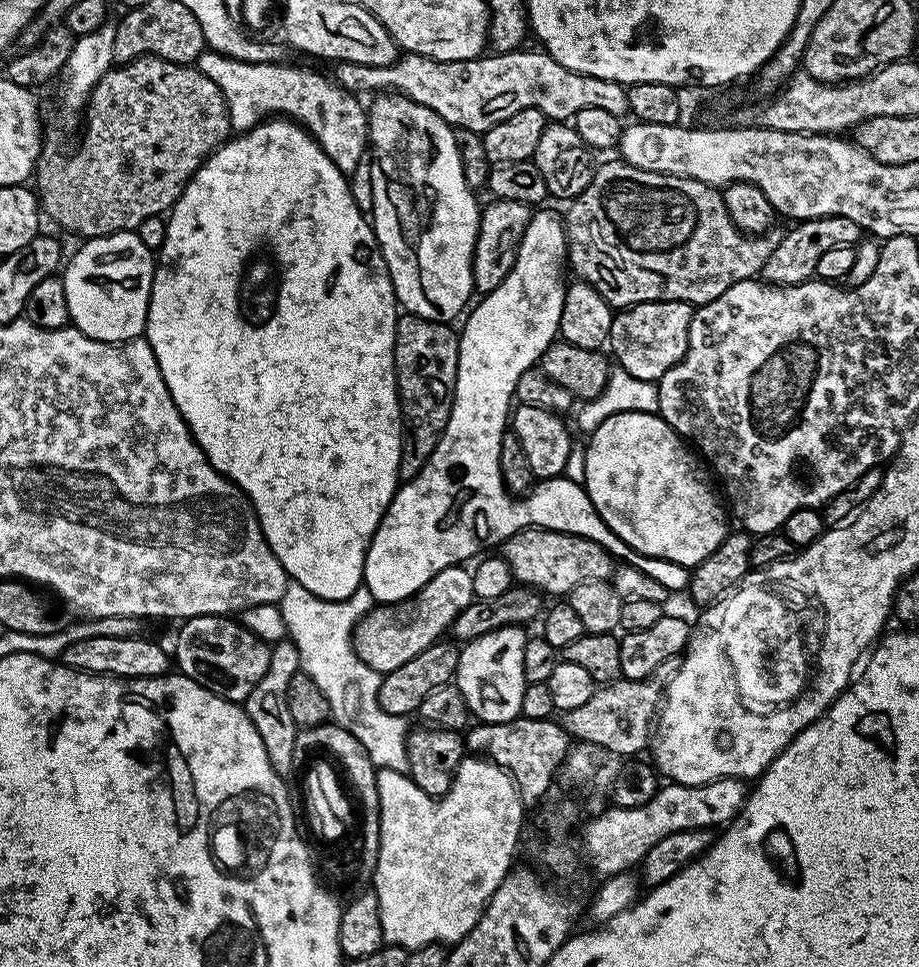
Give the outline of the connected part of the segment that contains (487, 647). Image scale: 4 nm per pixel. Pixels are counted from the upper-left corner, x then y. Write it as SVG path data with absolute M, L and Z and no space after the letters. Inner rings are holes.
M523 627L499 628L482 638L467 641L460 649L458 670L454 683L466 698L469 713L485 724L510 722L520 716L524 675L522 653L526 651L529 633Z

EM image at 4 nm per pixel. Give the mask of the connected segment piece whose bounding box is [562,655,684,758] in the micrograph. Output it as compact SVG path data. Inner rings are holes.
M683 655L666 658L666 662L662 662L662 666L658 666L658 670L654 670L654 674L644 680L621 678L613 684L599 685L590 702L563 713L562 723L569 737L576 742L602 746L621 758L635 757L643 748L645 751L654 735L654 725L664 703L664 693L668 691L668 682L683 661Z

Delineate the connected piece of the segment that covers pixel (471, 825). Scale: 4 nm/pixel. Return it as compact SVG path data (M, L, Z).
M476 754L465 755L463 762L458 766L454 774L454 782L445 796L431 796L426 794L412 781L411 776L394 770L379 769L376 773L376 785L378 786L378 802L380 803L380 849L378 850L378 862L376 871L371 873L371 887L374 889L380 907L382 918L382 934L385 944L397 944L400 948L421 948L427 944L443 944L451 946L457 944L463 936L470 934L478 922L478 918L488 905L488 899L498 890L498 886L508 877L514 867L512 859L516 856L516 843L520 840L520 827L524 824L524 811L526 805L520 799L520 792L516 783L512 780L512 773L498 767L487 758L481 758Z

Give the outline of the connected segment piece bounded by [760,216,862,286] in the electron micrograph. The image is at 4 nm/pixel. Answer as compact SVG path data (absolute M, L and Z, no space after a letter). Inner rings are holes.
M823 216L813 220L799 221L783 237L777 239L774 246L774 254L766 258L766 266L762 266L760 276L767 283L777 286L787 286L789 284L805 284L807 280L816 276L818 258L826 254L826 250L834 250L834 246L856 246L862 240L862 229L850 218L841 216Z

